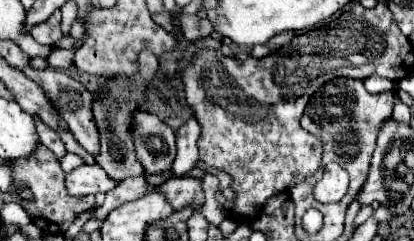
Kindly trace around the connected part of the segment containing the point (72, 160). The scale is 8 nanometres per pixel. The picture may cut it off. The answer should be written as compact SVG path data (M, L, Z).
M66 152L66 156L62 156L62 158L60 158L60 166L62 166L62 170L64 170L64 172L74 170L74 168L76 168L76 166L80 166L80 164L84 164L84 160L82 160L80 156L72 154L72 152Z

